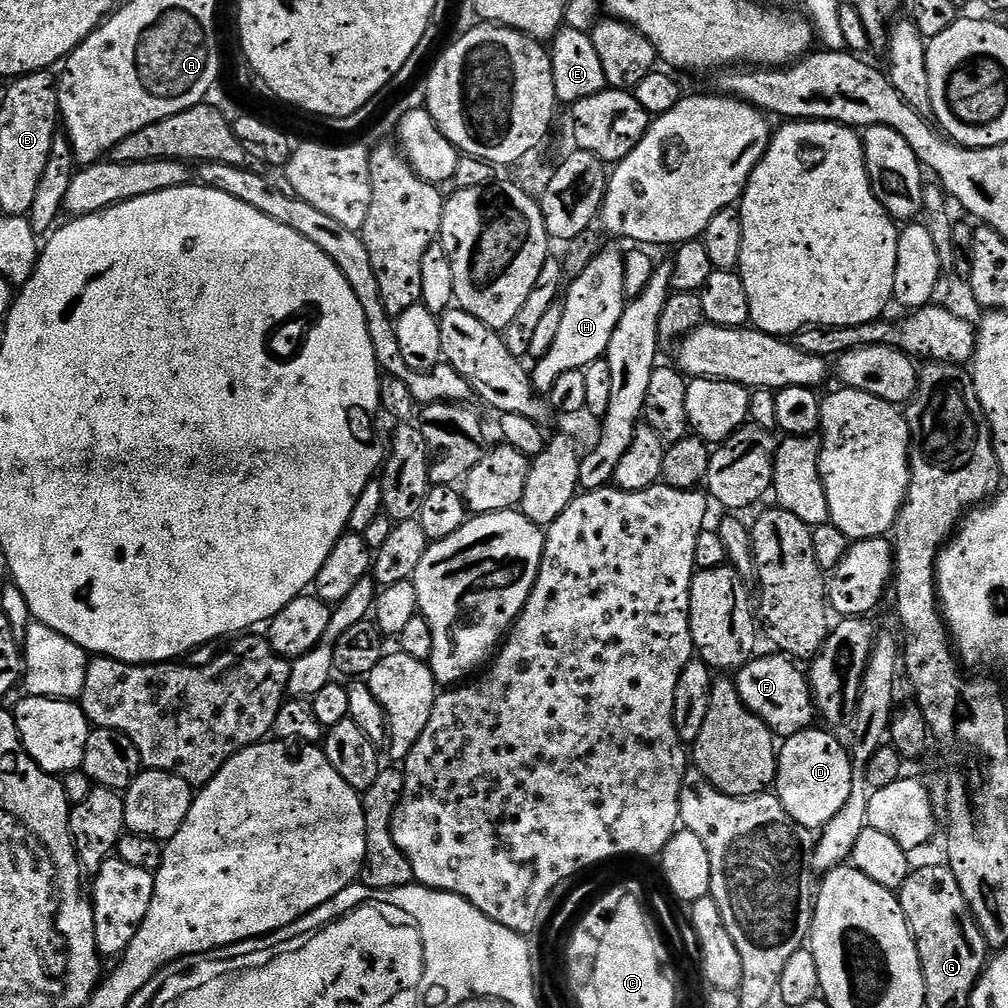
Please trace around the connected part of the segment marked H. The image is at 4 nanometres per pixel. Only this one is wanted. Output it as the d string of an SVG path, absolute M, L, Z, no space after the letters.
M619 251L600 252L581 270L580 277L572 285L567 285L562 300L564 313L558 326L558 338L554 338L554 346L550 346L548 353L535 361L536 369L533 367L530 372L532 386L537 392L547 394L551 392L554 382L562 378L562 374L586 369L595 360L605 359L610 338L624 313L626 297L622 286L623 273L624 258Z

